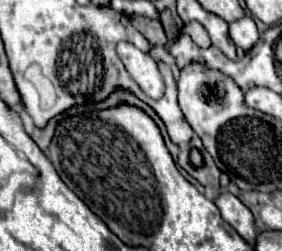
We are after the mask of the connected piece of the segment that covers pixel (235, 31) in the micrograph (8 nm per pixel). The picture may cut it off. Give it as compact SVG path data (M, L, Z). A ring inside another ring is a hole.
M243 16L235 22L231 22L229 24L229 36L235 42L235 46L239 46L243 50L249 50L259 40L259 32L255 28L255 22L249 16Z

